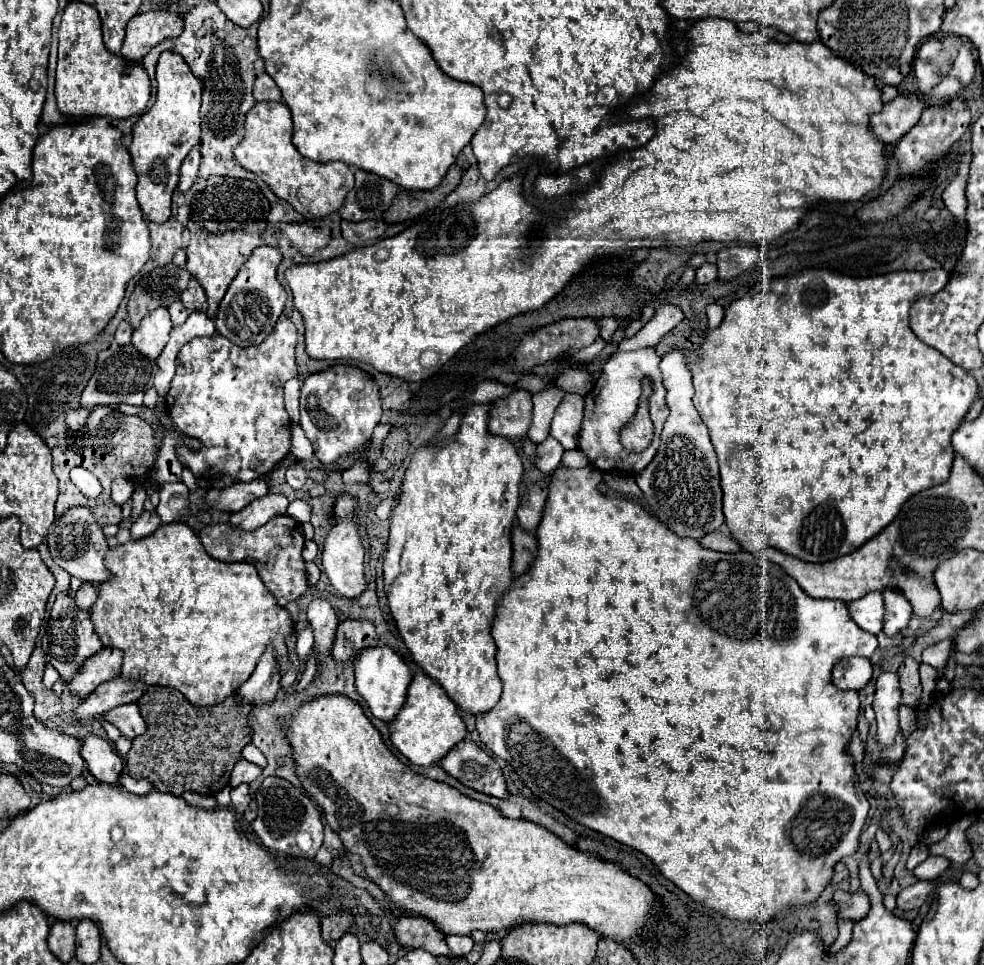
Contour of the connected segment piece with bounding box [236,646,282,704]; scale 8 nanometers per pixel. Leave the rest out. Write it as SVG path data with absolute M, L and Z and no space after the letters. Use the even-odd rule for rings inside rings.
M272 646L266 648L266 652L262 654L260 662L256 664L256 670L252 672L252 676L248 678L248 682L244 682L238 688L238 698L248 702L248 704L256 704L256 702L272 702L272 698L276 698L278 690L280 690L280 668L276 662L276 652Z

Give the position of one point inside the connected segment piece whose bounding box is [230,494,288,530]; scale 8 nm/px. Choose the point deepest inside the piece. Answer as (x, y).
(254, 515)

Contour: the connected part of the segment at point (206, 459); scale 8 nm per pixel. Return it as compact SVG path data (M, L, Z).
M280 316L274 330L268 338L250 348L240 348L228 338L214 334L210 338L194 338L186 346L182 346L176 360L176 376L172 380L172 388L166 396L168 414L176 422L178 430L190 438L200 440L202 448L198 452L188 452L180 448L180 458L188 464L190 472L196 478L228 474L240 482L252 482L256 478L264 478L272 472L288 454L290 454L290 420L284 408L284 382L296 378L296 326Z

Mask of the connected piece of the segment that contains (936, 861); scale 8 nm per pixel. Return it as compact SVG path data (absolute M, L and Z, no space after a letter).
M930 856L922 864L914 868L914 876L918 880L936 880L948 866L948 860L944 856Z

